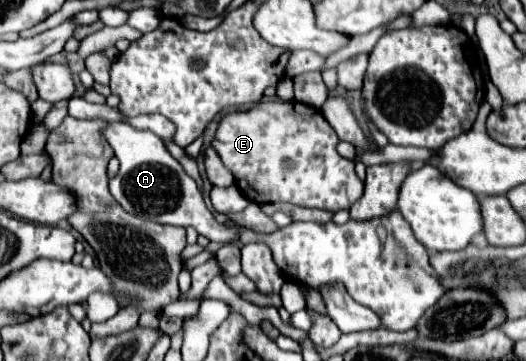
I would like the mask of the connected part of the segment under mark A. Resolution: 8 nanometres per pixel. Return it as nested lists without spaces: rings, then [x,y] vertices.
[[[109,122],[103,128],[103,138],[111,144],[115,156],[121,162],[117,176],[109,180],[109,190],[113,198],[123,206],[123,210],[151,222],[155,222],[157,216],[159,224],[169,224],[179,228],[193,226],[201,236],[221,244],[239,240],[241,226],[227,228],[225,224],[215,220],[211,210],[205,206],[201,190],[197,188],[195,180],[167,152],[159,136],[155,136],[149,130],[135,130],[131,126],[123,126],[121,122]]]

